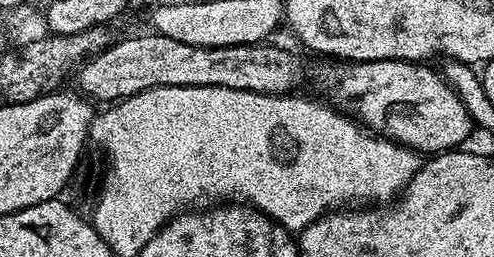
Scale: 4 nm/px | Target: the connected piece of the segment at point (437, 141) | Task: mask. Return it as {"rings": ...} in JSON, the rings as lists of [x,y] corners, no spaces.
{"rings":[[[332,58],[317,61],[308,76],[321,92],[319,95],[377,136],[404,144],[421,154],[439,154],[459,149],[463,145],[460,143],[474,132],[472,115],[462,104],[462,98],[458,98],[437,69],[435,72],[427,68],[427,63],[410,60],[337,62]]]}

